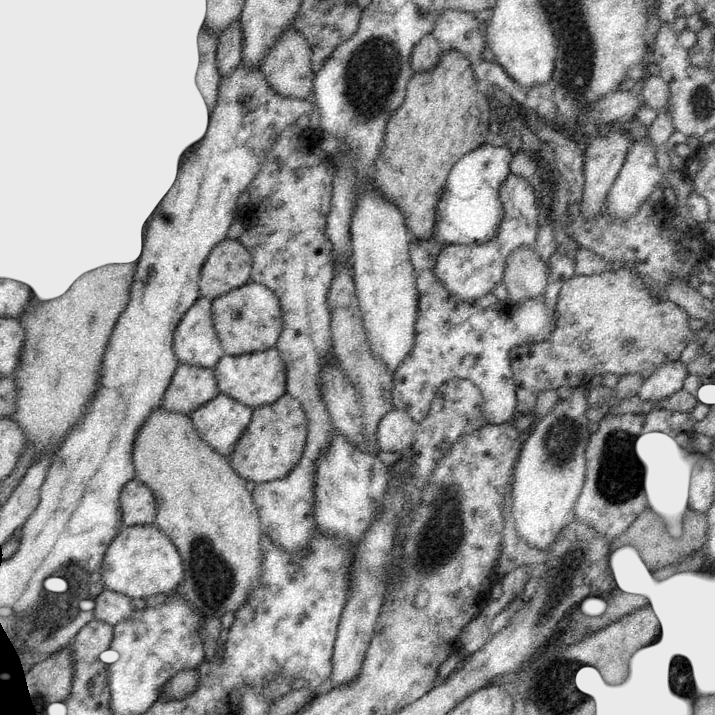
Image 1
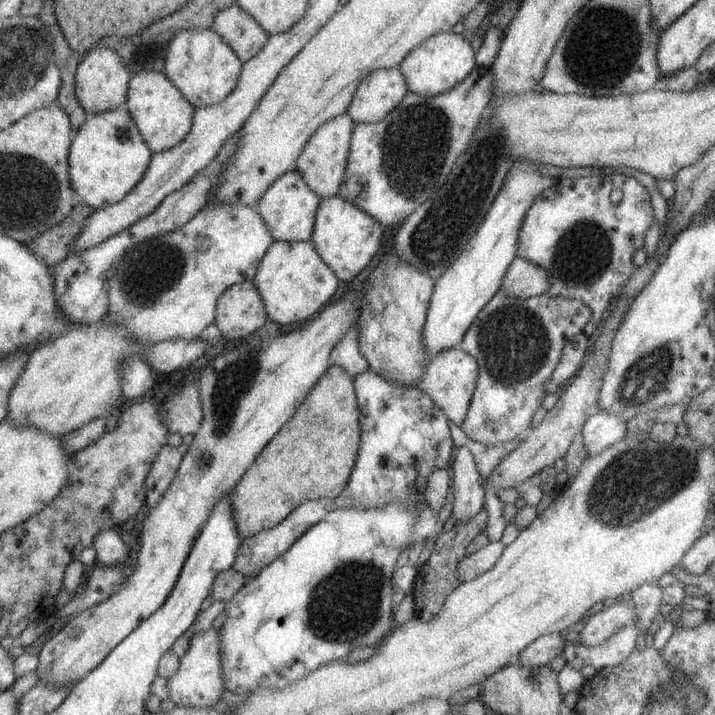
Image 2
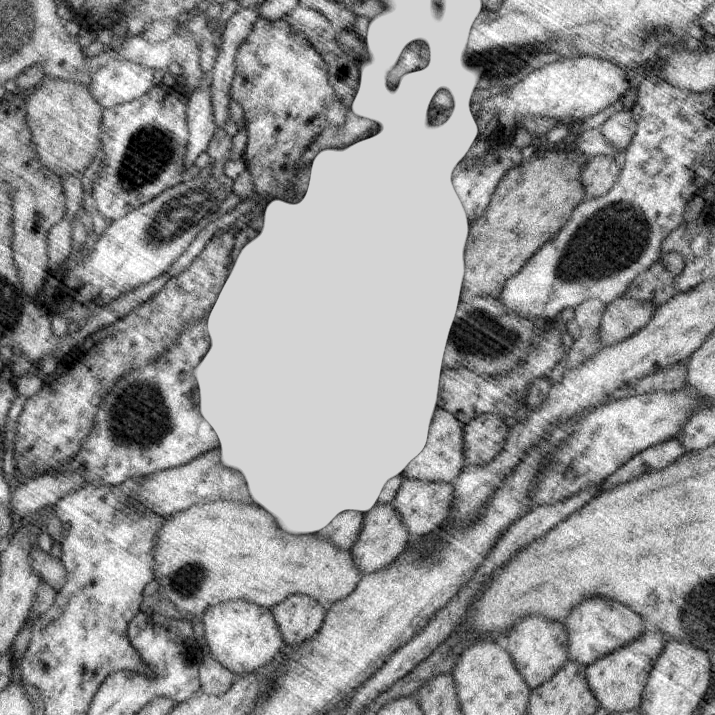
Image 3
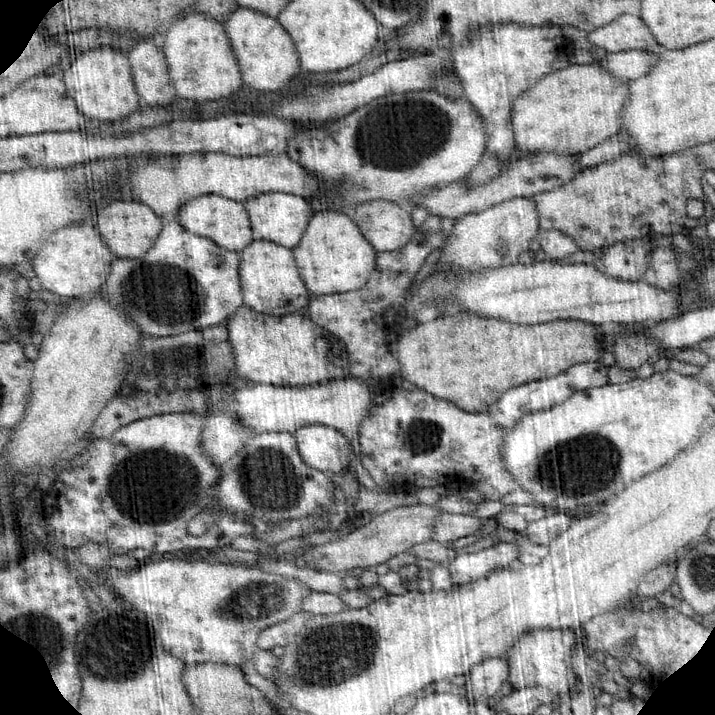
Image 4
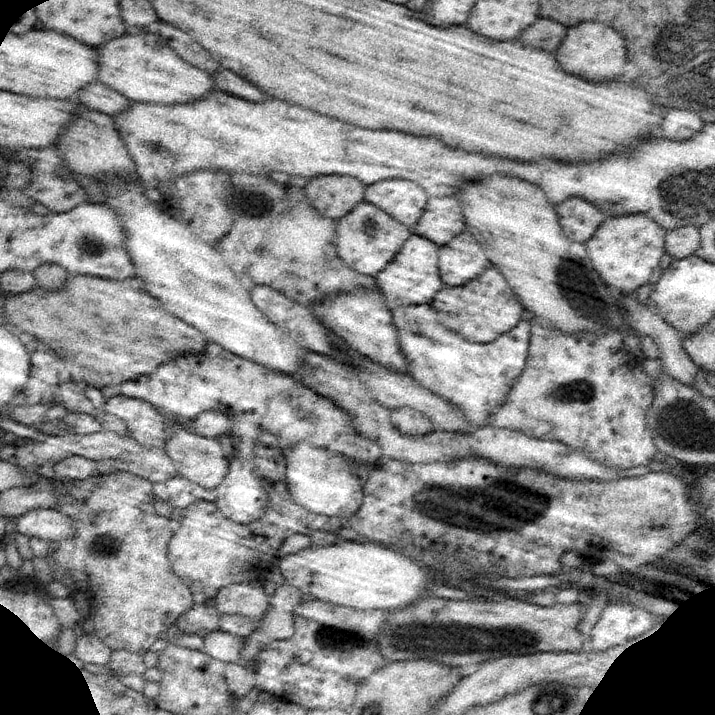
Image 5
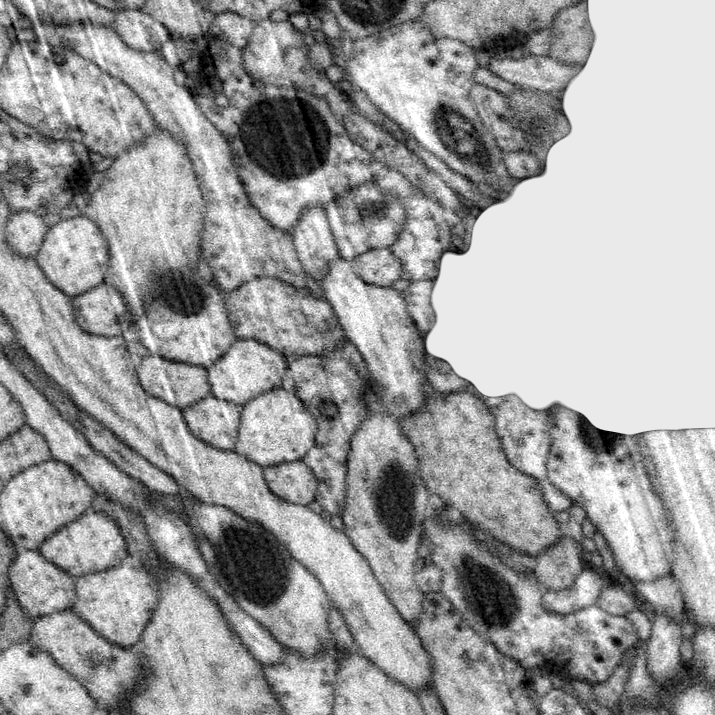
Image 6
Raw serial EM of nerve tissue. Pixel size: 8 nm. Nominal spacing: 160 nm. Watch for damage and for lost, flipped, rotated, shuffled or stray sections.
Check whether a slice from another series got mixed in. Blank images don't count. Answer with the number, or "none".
none

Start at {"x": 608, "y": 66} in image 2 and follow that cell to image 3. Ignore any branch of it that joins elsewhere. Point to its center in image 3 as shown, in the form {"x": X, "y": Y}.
{"x": 83, "y": 638}

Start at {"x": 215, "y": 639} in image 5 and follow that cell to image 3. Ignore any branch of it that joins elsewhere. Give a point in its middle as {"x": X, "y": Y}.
{"x": 201, "y": 125}

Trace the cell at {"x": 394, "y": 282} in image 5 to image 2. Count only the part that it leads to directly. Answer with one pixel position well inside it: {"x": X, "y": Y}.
{"x": 347, "y": 238}

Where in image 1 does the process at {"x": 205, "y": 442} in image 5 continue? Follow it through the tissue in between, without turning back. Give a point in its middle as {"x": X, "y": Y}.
{"x": 525, "y": 274}

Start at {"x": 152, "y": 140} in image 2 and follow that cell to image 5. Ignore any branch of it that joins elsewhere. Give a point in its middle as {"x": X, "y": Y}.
{"x": 437, "y": 0}

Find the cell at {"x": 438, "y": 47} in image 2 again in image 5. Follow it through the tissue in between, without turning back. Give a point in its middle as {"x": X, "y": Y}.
{"x": 625, "y": 251}

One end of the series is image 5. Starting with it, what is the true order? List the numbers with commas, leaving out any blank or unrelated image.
5, 1, 3, 6, 4, 2

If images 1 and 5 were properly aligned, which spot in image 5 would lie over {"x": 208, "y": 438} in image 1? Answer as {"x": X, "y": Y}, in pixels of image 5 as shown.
{"x": 494, "y": 259}

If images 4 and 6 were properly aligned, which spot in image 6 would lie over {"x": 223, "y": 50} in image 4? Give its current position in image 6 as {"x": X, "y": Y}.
{"x": 58, "y": 508}

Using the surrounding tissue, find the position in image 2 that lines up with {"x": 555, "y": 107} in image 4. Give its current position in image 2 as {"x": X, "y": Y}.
{"x": 39, "y": 391}

